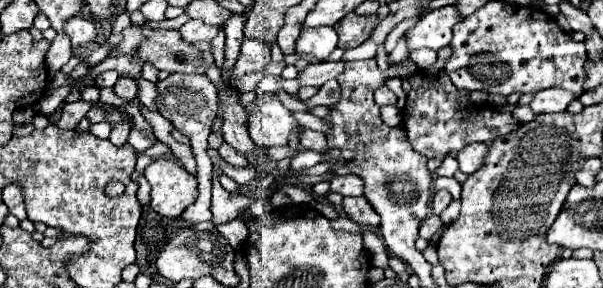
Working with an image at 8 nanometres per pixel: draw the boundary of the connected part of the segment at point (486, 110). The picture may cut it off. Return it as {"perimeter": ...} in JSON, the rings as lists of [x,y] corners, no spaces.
{"perimeter":[[[444,47],[438,53],[436,65],[428,69],[418,69],[410,77],[412,91],[408,93],[408,101],[402,111],[402,121],[412,147],[420,155],[426,155],[428,159],[434,157],[440,161],[448,157],[448,153],[460,151],[468,143],[482,141],[490,145],[496,137],[506,135],[520,127],[520,123],[514,121],[510,113],[498,113],[488,105],[474,105],[468,101],[468,91],[454,87],[454,83],[444,73],[444,61],[448,59],[450,53],[452,53],[450,47]]]}

